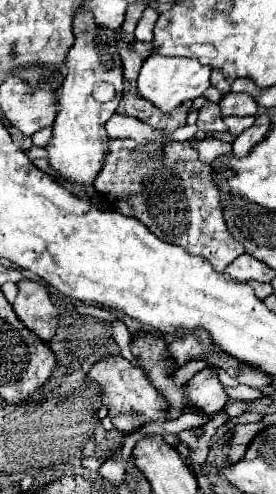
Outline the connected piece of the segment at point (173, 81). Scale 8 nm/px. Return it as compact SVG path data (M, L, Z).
M157 53L149 55L149 59L143 63L139 79L137 79L137 89L139 95L149 99L155 107L159 107L163 113L173 111L177 105L185 103L187 99L195 99L205 93L205 89L211 85L209 83L211 67L201 65L197 59L187 59L187 57L161 57Z

